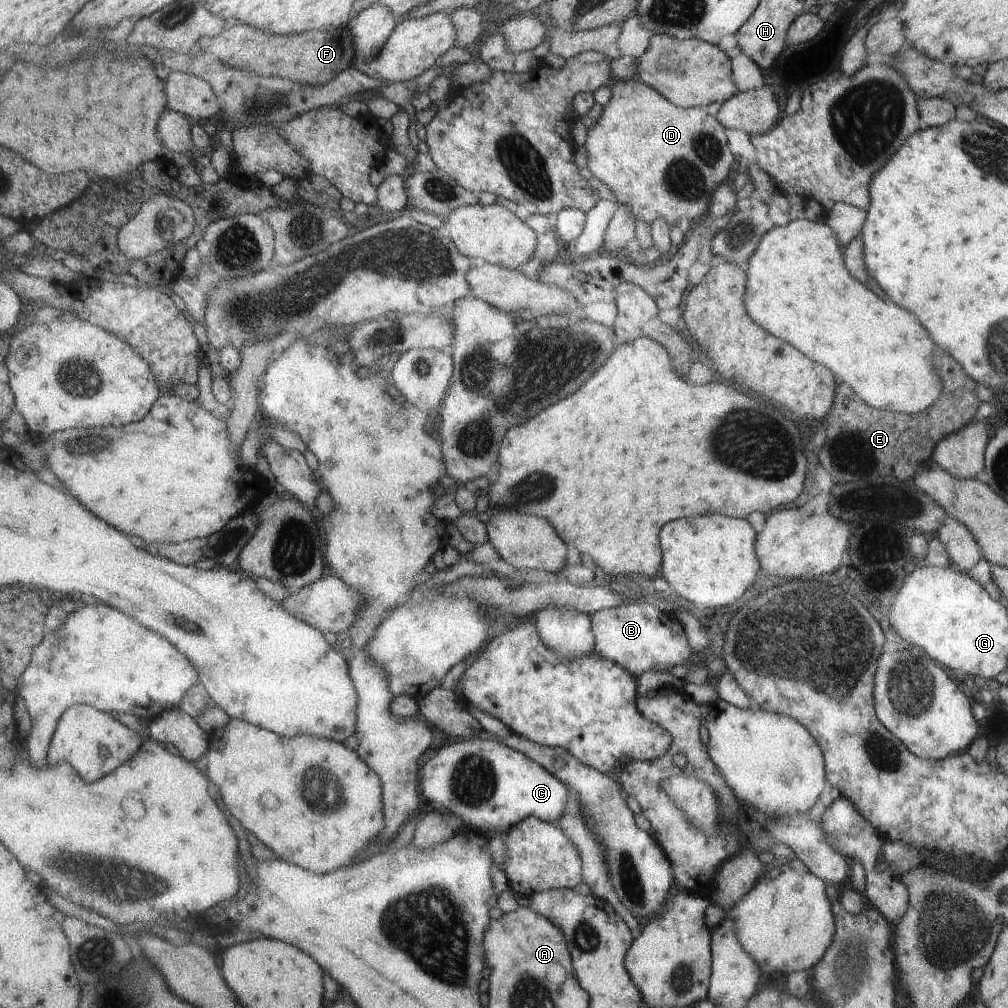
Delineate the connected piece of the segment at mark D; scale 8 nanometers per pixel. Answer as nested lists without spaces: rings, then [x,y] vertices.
[[[618,79],[613,83],[611,102],[604,107],[601,120],[587,130],[585,173],[607,184],[615,193],[616,203],[628,206],[638,221],[652,226],[657,219],[663,218],[671,227],[682,223],[689,225],[707,210],[711,194],[707,190],[716,190],[727,178],[733,155],[725,144],[725,130],[701,108],[677,108],[655,88],[637,80]]]

